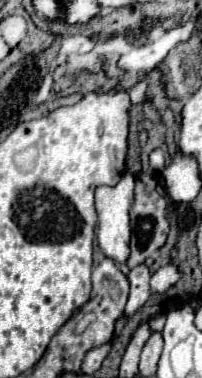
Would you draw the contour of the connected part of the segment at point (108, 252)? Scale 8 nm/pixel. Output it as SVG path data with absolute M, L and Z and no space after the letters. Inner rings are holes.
M124 172L122 180L114 186L96 190L98 210L98 246L106 258L126 264L130 256L130 204L134 192L134 176Z

